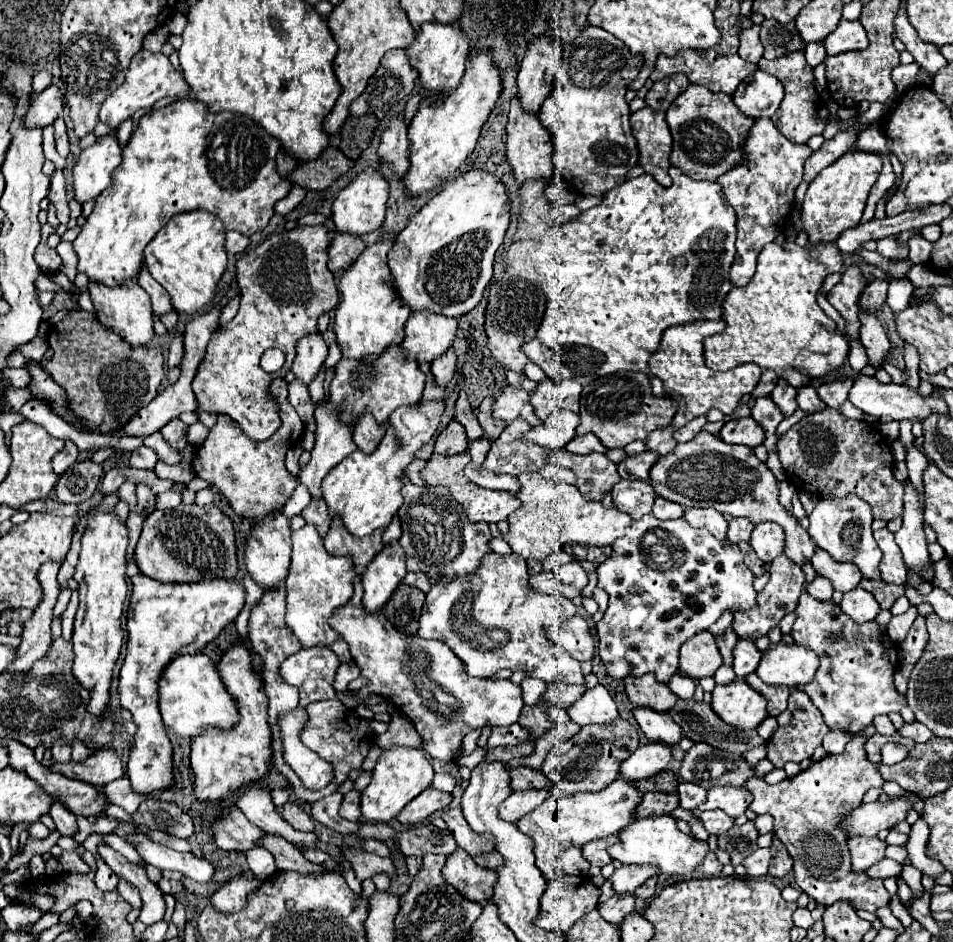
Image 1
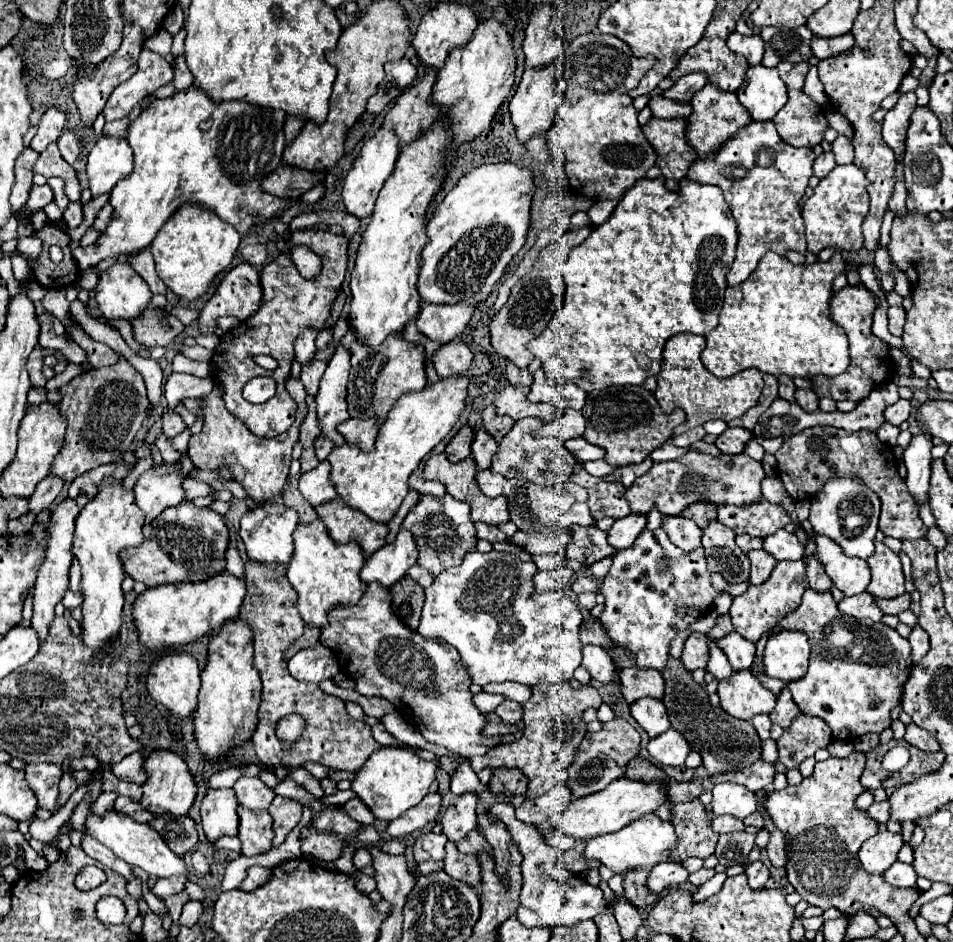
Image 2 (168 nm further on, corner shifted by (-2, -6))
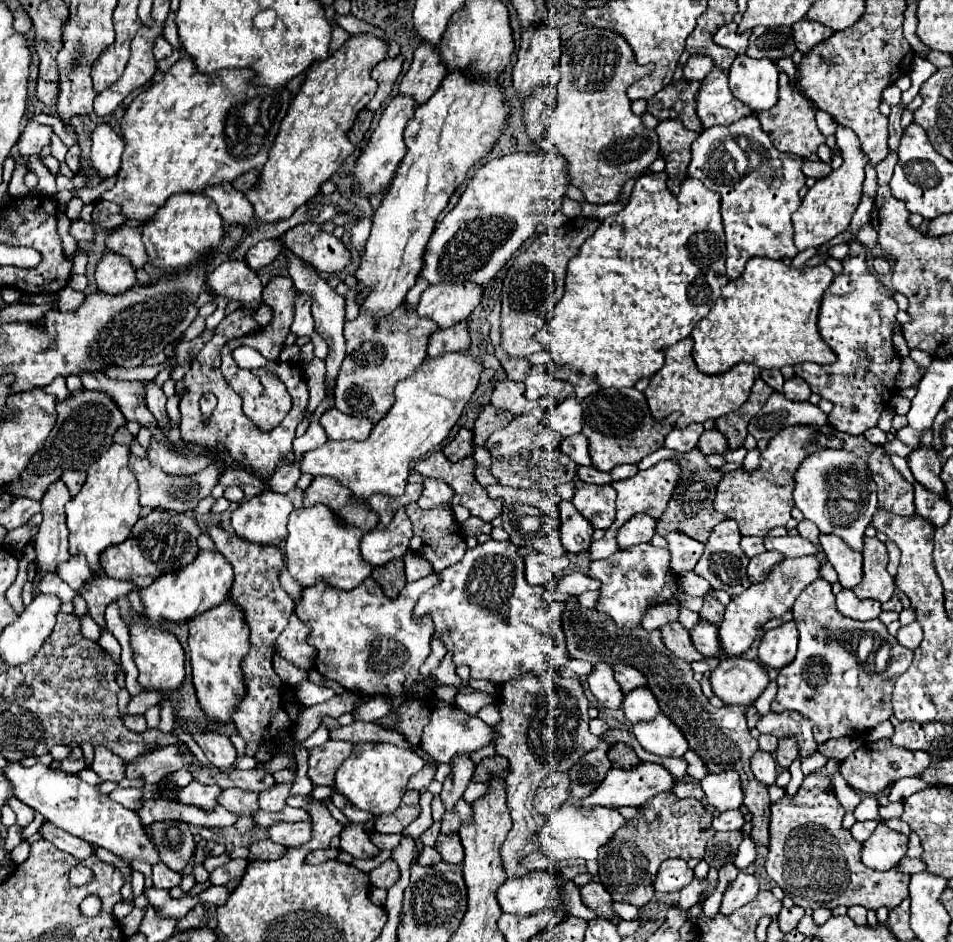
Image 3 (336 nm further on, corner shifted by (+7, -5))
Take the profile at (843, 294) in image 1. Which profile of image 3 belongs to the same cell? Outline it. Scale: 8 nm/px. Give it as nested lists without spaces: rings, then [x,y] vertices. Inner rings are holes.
[[[857,241],[849,243],[849,253],[843,259],[843,273],[833,279],[833,283],[823,293],[821,311],[819,311],[819,333],[827,341],[827,345],[837,353],[837,361],[833,365],[819,365],[813,362],[804,362],[795,365],[795,375],[801,375],[811,387],[813,393],[817,393],[823,399],[829,399],[835,407],[829,413],[831,427],[849,433],[849,435],[861,435],[867,429],[877,425],[877,419],[885,405],[889,405],[889,399],[895,391],[895,377],[899,373],[901,357],[895,351],[891,343],[891,323],[895,321],[897,303],[893,301],[891,293],[875,279],[875,275],[865,265],[865,247]]]

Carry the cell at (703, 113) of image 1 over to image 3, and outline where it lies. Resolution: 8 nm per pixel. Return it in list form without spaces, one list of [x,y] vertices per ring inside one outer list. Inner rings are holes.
[[[713,69],[701,81],[701,89],[697,93],[697,117],[703,129],[713,125],[731,125],[747,115],[751,115],[747,105],[737,101],[729,91],[727,73]]]

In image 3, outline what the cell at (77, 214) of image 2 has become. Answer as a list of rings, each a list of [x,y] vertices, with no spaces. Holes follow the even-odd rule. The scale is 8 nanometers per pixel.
[[[81,219],[71,221],[69,233],[71,233],[77,241],[81,241],[81,243],[93,241],[93,225],[91,225],[91,223],[85,223],[85,221],[81,221]]]

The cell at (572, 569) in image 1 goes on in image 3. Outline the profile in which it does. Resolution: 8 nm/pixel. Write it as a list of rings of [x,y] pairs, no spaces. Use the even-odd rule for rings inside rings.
[[[565,575],[561,581],[559,581],[559,591],[561,593],[567,593],[567,595],[579,595],[583,593],[585,589],[597,589],[599,583],[589,579],[589,577],[579,577],[579,575]]]

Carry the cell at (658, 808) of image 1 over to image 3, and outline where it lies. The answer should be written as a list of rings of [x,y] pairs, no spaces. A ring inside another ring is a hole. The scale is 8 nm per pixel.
[[[679,781],[679,783],[675,783],[675,787],[673,787],[673,793],[677,795],[677,797],[693,797],[693,799],[703,799],[703,791],[701,791],[701,787],[699,787],[699,783],[697,781],[689,781],[689,783],[683,783],[683,781]]]

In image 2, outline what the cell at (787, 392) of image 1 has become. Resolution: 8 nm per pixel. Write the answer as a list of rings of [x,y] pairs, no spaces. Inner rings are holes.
[[[780,376],[780,378],[778,378],[778,384],[780,384],[780,398],[784,398],[784,400],[794,400],[796,386],[794,386],[792,378],[790,378],[790,376]]]

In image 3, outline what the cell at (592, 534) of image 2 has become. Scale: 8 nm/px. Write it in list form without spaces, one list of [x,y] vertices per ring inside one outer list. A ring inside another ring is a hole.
[[[561,501],[561,543],[567,553],[585,553],[593,543],[593,527],[573,507],[571,501]]]

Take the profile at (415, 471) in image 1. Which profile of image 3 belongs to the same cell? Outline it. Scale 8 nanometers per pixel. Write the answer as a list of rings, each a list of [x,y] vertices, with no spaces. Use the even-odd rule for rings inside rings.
[[[425,477],[423,479],[423,493],[417,501],[417,505],[421,509],[431,509],[435,505],[447,505],[453,497],[453,491],[447,483],[439,481],[439,479],[431,479],[431,477]]]

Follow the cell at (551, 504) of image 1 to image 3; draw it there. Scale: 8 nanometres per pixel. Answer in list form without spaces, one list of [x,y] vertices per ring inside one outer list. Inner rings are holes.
[[[633,515],[633,517],[617,531],[617,543],[619,543],[619,547],[627,549],[627,547],[631,547],[631,545],[651,541],[651,537],[653,537],[653,533],[655,533],[655,525],[657,525],[657,521],[651,519],[649,515]]]

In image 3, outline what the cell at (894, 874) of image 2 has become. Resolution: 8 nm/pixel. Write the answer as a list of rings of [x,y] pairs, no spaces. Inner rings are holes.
[[[905,859],[903,863],[897,865],[899,871],[907,871],[907,875],[913,875],[913,873],[919,873],[925,869],[925,863],[921,863],[919,859]]]

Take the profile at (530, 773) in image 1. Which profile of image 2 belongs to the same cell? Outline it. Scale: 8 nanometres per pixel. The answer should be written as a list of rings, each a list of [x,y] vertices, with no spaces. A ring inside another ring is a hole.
[[[494,768],[492,778],[488,782],[490,792],[508,792],[508,794],[524,794],[526,780],[518,768]]]

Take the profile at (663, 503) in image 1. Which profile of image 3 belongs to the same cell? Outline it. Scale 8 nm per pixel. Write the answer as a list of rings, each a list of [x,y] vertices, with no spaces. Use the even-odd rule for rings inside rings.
[[[671,531],[671,535],[667,535],[665,539],[667,539],[667,547],[671,551],[671,569],[677,575],[693,571],[705,545],[691,539],[689,535],[683,535],[681,531]]]

